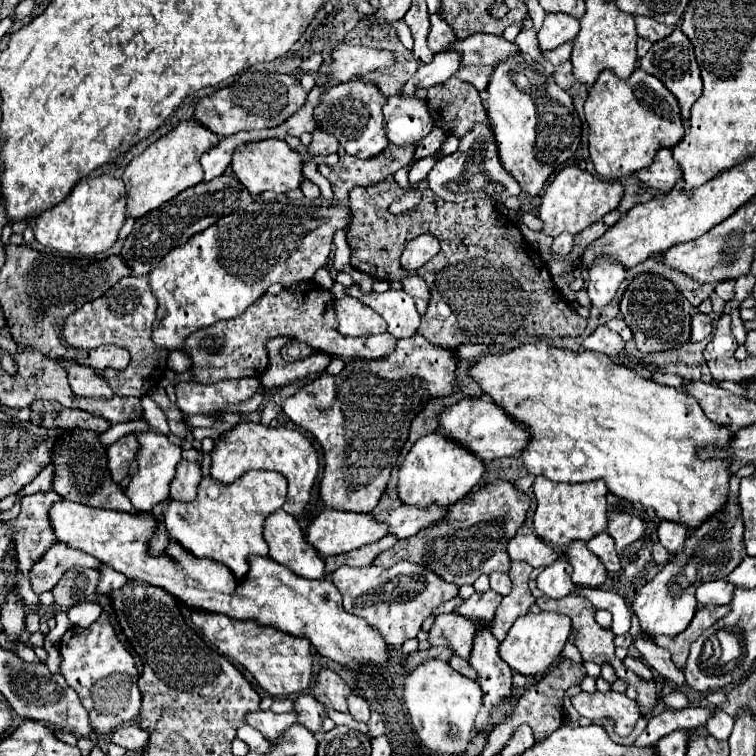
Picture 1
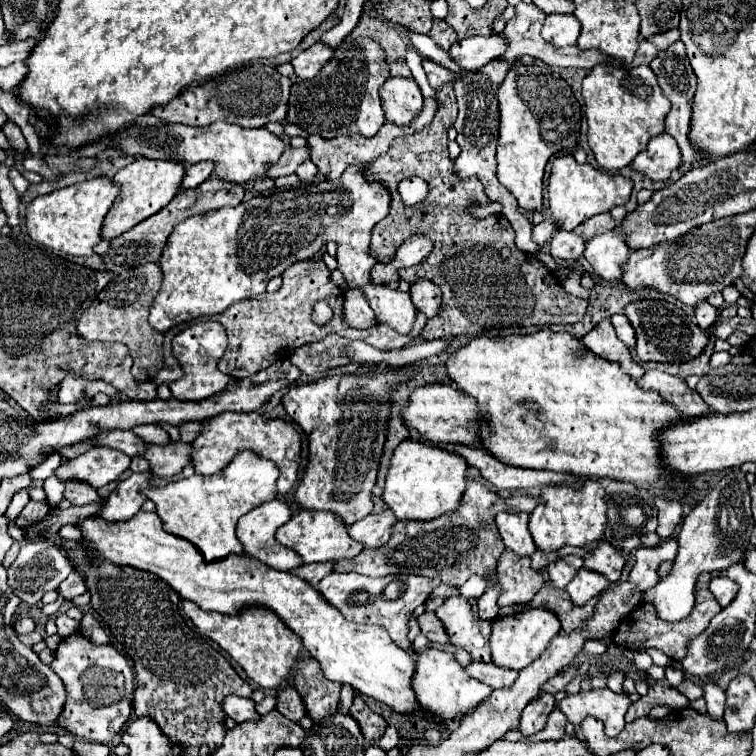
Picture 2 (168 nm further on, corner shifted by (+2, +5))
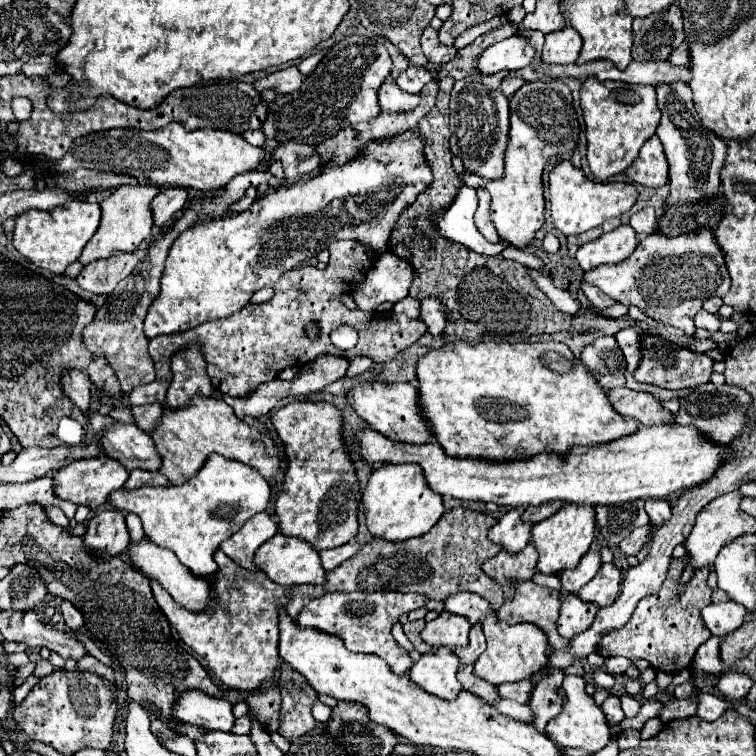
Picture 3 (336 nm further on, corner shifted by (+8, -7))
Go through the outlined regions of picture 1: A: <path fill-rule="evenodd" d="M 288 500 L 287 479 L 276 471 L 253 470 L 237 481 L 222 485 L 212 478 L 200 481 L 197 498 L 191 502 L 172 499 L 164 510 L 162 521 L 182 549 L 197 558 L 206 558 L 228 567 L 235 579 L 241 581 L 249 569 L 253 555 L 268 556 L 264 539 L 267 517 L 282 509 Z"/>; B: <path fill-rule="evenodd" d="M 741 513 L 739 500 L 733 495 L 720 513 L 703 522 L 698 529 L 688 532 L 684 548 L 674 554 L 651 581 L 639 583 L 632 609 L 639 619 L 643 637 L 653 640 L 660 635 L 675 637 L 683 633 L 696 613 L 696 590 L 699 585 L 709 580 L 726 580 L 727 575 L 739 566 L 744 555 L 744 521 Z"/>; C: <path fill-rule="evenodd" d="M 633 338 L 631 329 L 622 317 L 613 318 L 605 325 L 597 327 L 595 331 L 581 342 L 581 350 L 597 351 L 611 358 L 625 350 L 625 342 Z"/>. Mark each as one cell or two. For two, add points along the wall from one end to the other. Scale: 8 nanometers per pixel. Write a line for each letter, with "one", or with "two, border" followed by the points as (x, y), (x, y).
A: one
B: one
C: two, border (604, 325), (614, 330), (624, 342)

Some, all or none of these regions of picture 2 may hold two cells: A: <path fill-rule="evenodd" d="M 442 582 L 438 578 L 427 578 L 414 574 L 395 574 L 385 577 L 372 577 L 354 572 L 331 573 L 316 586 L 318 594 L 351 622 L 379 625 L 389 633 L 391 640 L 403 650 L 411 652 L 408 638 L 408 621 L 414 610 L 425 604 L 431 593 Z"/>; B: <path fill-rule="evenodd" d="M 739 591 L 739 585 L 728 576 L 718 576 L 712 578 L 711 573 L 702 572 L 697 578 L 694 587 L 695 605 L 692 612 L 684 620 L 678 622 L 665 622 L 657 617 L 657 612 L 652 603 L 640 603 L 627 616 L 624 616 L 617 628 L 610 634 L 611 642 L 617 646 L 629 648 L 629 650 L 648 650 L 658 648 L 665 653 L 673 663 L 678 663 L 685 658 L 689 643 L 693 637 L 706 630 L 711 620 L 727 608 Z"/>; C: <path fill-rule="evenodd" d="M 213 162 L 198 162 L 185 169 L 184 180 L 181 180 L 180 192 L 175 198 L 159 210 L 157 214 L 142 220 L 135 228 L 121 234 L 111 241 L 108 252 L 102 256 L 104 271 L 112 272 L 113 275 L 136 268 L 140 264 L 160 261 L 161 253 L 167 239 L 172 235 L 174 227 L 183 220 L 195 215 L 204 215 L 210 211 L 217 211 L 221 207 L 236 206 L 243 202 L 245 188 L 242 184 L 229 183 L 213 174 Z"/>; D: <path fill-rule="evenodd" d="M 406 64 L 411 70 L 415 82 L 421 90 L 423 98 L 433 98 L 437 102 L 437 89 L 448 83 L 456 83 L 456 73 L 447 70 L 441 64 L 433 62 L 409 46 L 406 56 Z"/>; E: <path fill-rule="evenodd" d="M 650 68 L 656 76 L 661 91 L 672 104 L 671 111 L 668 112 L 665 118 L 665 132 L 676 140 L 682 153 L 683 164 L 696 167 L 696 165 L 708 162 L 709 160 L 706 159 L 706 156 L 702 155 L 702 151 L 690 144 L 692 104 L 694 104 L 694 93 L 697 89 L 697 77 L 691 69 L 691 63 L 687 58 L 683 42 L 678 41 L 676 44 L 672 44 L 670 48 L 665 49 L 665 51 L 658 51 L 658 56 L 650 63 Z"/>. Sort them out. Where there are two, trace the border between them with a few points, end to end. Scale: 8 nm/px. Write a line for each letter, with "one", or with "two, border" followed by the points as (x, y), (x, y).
A: one
B: two, border (712, 578), (708, 590), (721, 608)
C: two, border (212, 174), (195, 187), (180, 191)
D: two, border (423, 57), (421, 59), (422, 69), (426, 73), (428, 83), (436, 90)
E: one

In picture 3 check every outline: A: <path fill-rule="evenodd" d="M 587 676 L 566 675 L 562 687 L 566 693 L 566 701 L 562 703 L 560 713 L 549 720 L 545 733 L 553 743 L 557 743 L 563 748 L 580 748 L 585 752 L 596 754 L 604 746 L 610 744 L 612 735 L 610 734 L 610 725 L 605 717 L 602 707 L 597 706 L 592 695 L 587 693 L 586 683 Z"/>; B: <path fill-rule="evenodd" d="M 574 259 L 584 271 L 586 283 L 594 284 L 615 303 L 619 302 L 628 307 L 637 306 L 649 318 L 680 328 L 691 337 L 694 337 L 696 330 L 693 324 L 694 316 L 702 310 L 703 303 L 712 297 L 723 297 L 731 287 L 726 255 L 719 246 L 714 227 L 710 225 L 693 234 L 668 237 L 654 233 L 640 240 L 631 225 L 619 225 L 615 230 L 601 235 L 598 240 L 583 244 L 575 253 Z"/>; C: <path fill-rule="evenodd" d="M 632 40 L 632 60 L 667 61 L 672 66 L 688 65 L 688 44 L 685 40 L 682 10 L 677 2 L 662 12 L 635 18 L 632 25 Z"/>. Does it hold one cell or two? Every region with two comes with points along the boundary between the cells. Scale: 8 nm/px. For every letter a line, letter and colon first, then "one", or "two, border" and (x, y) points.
A: one
B: two, border (639, 240), (630, 254), (624, 259), (602, 263), (593, 270), (584, 272)
C: two, border (685, 43), (680, 43), (675, 47), (667, 55), (666, 60)

